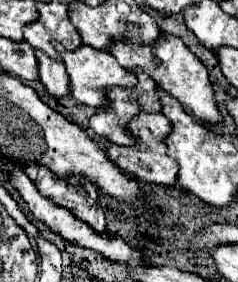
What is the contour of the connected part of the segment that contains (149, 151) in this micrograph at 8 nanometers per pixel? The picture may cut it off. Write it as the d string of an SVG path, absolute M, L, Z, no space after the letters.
M141 112L137 118L133 118L129 122L129 130L139 138L139 144L137 146L113 146L113 144L109 144L107 152L115 160L115 164L143 182L161 184L161 186L175 186L179 168L177 168L175 160L167 156L167 146L165 146L165 138L167 138L167 134L171 134L171 122L163 114Z

